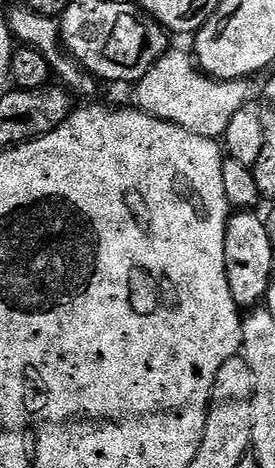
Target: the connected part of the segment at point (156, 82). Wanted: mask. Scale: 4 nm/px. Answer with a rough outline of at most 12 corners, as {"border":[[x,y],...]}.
{"border":[[172,47],[135,82],[135,108],[220,139],[253,100]]}

